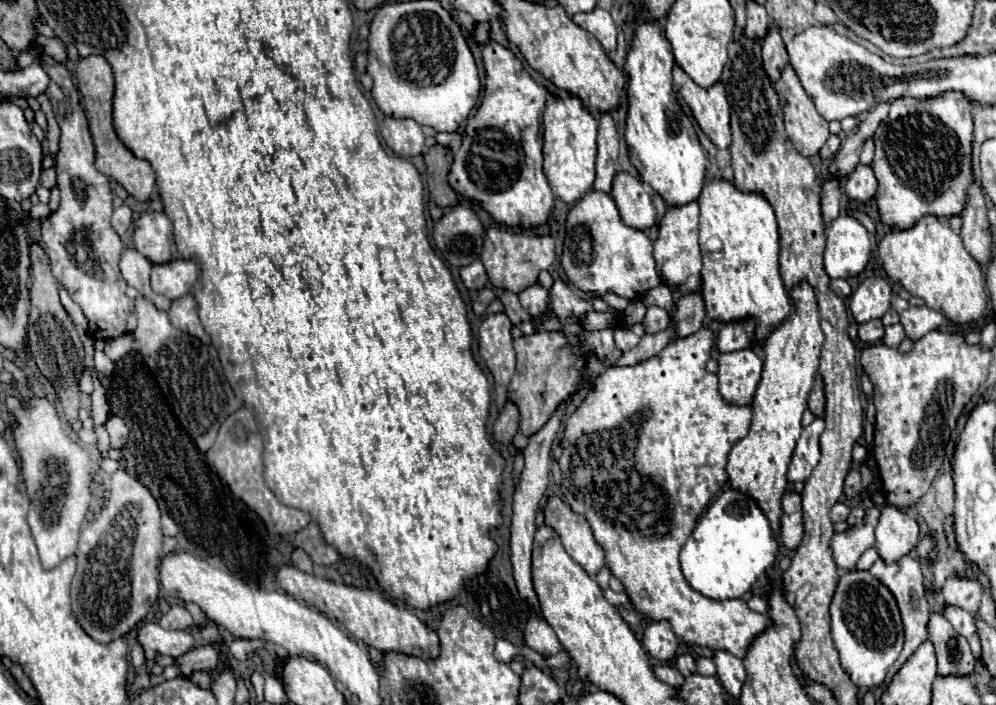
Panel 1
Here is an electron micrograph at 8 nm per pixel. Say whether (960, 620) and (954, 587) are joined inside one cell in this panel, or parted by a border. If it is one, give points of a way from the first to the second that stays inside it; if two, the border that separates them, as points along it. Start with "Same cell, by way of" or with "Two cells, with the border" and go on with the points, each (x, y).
Two cells, with the border (944, 605), (956, 606), (957, 608), (962, 608), (963, 610), (966, 610), (967, 612), (970, 612), (971, 614), (975, 615)

